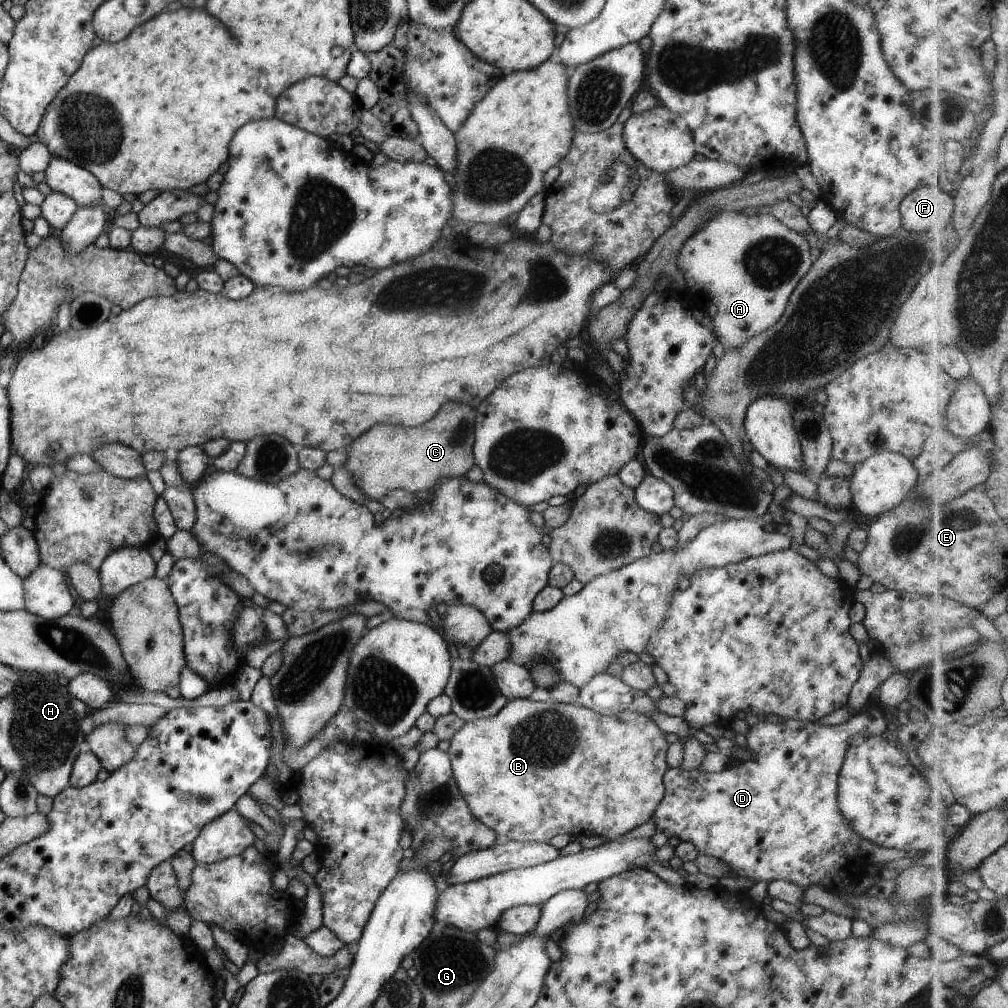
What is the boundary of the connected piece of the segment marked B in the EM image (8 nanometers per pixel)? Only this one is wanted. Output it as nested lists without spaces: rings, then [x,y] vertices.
[[[517,697],[508,699],[501,710],[494,715],[464,722],[450,738],[446,753],[450,760],[453,778],[470,813],[487,829],[493,830],[497,837],[522,843],[547,843],[549,838],[556,834],[569,834],[575,837],[603,836],[607,841],[611,841],[650,820],[663,796],[662,776],[669,767],[664,757],[668,744],[663,739],[663,734],[663,731],[647,715],[641,713],[624,710],[610,715],[600,715],[576,703],[556,703],[546,698],[533,701],[527,697]]]

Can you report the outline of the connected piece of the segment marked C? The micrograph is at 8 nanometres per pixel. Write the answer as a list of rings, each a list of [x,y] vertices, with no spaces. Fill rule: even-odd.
[[[445,402],[431,420],[415,428],[375,424],[345,448],[346,461],[341,468],[351,473],[366,497],[375,500],[393,489],[413,493],[430,490],[441,477],[465,477],[474,465],[473,418],[471,406]]]

